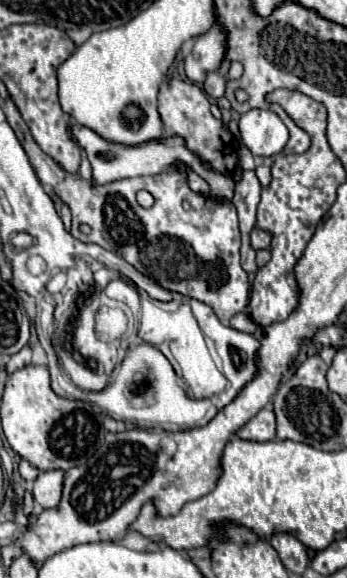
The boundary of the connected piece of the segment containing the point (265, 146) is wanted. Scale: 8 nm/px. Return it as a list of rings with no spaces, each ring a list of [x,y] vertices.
[[[249,110],[241,114],[239,136],[241,146],[249,148],[253,156],[263,158],[279,154],[289,140],[285,124],[271,110]]]

